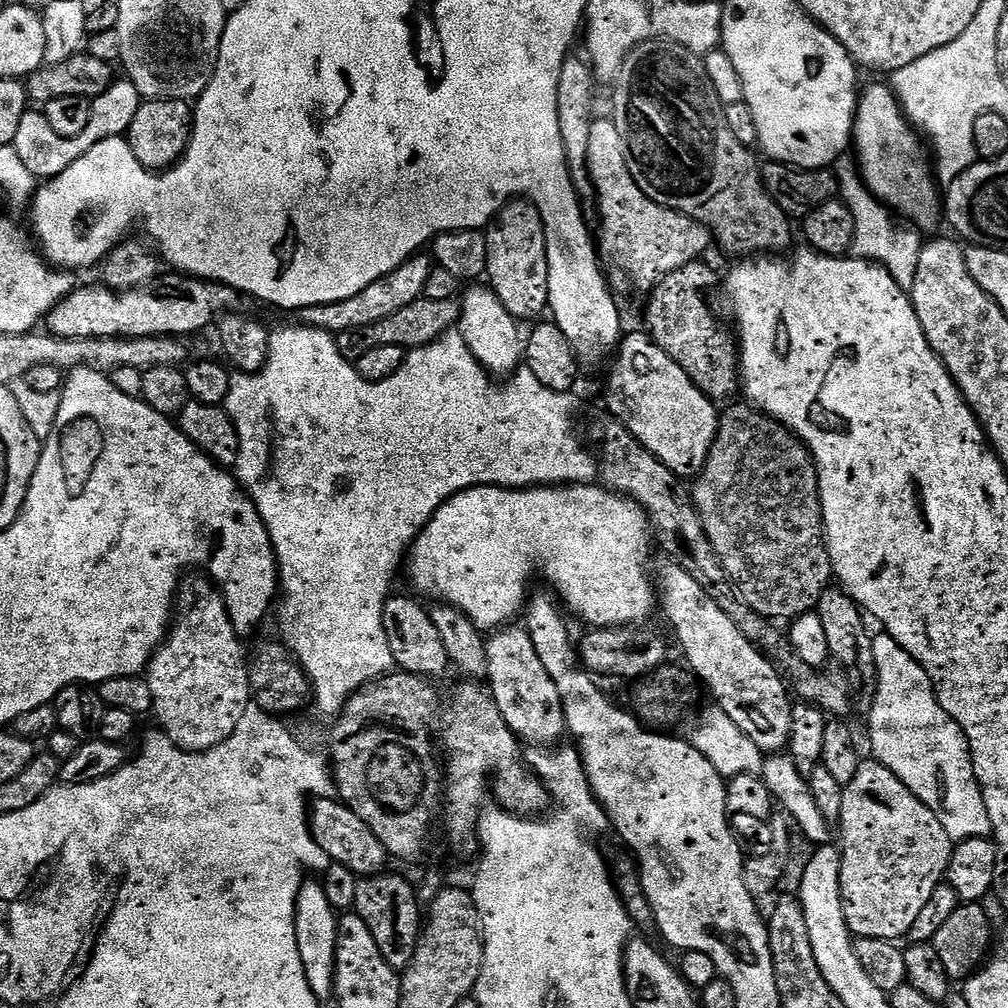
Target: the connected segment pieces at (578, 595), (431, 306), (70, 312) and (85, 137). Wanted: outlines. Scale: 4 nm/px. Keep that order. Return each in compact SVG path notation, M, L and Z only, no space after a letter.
M599 483L570 484L567 486L539 486L529 488L502 488L494 485L478 485L466 489L450 499L430 518L430 522L420 531L410 549L410 559L406 564L406 572L412 575L412 584L421 592L419 595L432 596L436 592L437 601L452 604L462 610L482 630L499 630L511 625L516 615L525 611L530 599L528 583L535 578L536 572L544 572L544 576L553 584L555 595L562 601L569 613L573 612L580 620L585 620L593 629L622 627L624 625L643 625L658 608L658 592L654 580L648 577L648 547L654 544L654 529L649 523L648 515L643 510L637 511L636 521L624 532L624 507L629 507L628 497L612 491Z
M421 298L410 302L406 310L398 310L398 314L390 314L390 318L382 318L382 322L374 322L370 326L362 326L354 330L346 330L336 336L336 345L342 358L358 361L362 354L370 354L378 346L398 346L405 350L421 348L433 344L457 327L460 319L460 306L456 300L435 300Z
M172 274L168 284L172 288L184 288L188 284L188 296L176 296L173 300L163 300L156 292L151 292L151 287L141 287L135 291L119 292L112 291L105 286L99 288L77 287L69 296L59 300L52 307L46 317L47 331L54 336L61 336L67 340L137 340L147 336L165 336L171 334L176 338L189 338L195 332L200 332L207 326L208 320L219 321L228 314L240 314L245 311L245 297L234 288L227 288L224 284L217 284L207 280L189 279L184 274Z
M127 78L113 79L104 95L92 101L90 122L82 129L82 134L74 134L74 138L62 138L62 134L54 134L54 129L50 122L46 122L43 111L29 110L24 113L22 122L18 125L18 134L14 134L11 147L16 149L18 158L22 158L22 163L32 176L47 182L53 176L62 174L62 170L74 166L74 162L78 162L78 158L82 158L86 150L98 146L106 138L124 136L130 122L134 122L134 114L138 114L138 106L141 103L142 97Z

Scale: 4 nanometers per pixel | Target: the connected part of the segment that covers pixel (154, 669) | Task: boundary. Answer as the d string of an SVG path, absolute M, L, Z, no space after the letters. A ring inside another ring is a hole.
M203 579L194 581L185 596L183 593L178 604L178 615L146 669L152 695L152 712L160 723L157 725L172 739L173 744L185 748L187 752L205 752L226 742L230 734L234 734L238 718L246 714L252 700L252 683L248 677L250 664L246 656L244 660L241 637L232 624L223 595L217 591L211 579Z

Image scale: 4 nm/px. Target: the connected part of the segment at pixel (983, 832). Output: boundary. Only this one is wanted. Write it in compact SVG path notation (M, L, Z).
M885 632L878 634L873 637L878 682L873 706L868 713L873 759L886 766L924 805L933 810L954 842L987 839L992 833L992 823L985 799L982 798L981 786L974 774L969 742L963 730L937 702L932 681L921 664L898 646L891 635Z

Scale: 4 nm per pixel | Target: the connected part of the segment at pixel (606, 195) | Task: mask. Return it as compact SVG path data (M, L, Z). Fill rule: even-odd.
M610 118L593 119L590 126L590 150L588 151L588 179L592 181L594 205L600 211L600 232L598 228L598 252L605 261L617 264L630 279L636 280L636 288L643 294L651 293L660 281L665 280L672 272L685 268L688 264L697 263L700 256L710 245L710 233L705 224L691 220L680 212L663 208L651 200L634 182L626 166L626 154L622 138L618 135L618 126Z

